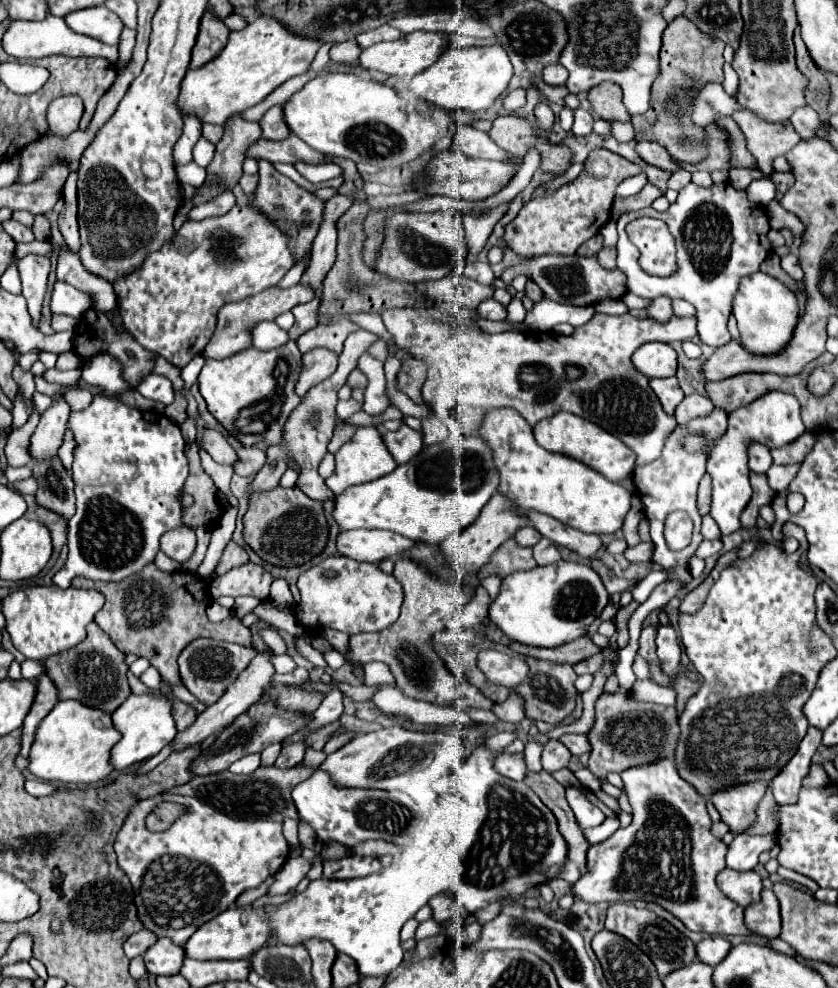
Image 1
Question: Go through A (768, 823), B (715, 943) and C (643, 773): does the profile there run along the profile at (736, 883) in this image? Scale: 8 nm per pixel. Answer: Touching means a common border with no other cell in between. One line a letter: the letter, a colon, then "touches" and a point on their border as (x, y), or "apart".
A: apart
B: apart
C: touches (724, 893)

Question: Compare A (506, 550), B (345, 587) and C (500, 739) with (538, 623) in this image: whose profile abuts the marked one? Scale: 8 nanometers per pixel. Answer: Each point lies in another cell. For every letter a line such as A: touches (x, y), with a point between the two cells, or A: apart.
A: touches (519, 570)
B: apart
C: apart

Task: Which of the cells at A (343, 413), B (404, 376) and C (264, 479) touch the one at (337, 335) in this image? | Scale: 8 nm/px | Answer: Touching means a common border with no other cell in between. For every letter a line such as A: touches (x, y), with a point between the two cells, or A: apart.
A: apart
B: apart
C: touches (345, 339)

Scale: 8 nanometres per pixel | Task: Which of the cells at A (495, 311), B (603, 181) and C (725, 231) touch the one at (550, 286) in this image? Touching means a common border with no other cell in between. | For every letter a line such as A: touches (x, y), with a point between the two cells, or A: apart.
A: apart
B: touches (548, 254)
C: touches (624, 275)

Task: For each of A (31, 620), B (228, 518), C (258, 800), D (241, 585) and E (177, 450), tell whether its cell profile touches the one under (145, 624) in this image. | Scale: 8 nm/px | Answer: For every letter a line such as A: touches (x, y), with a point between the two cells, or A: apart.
A: touches (96, 591)
B: touches (200, 577)
C: apart
D: touches (207, 592)
E: touches (110, 581)

